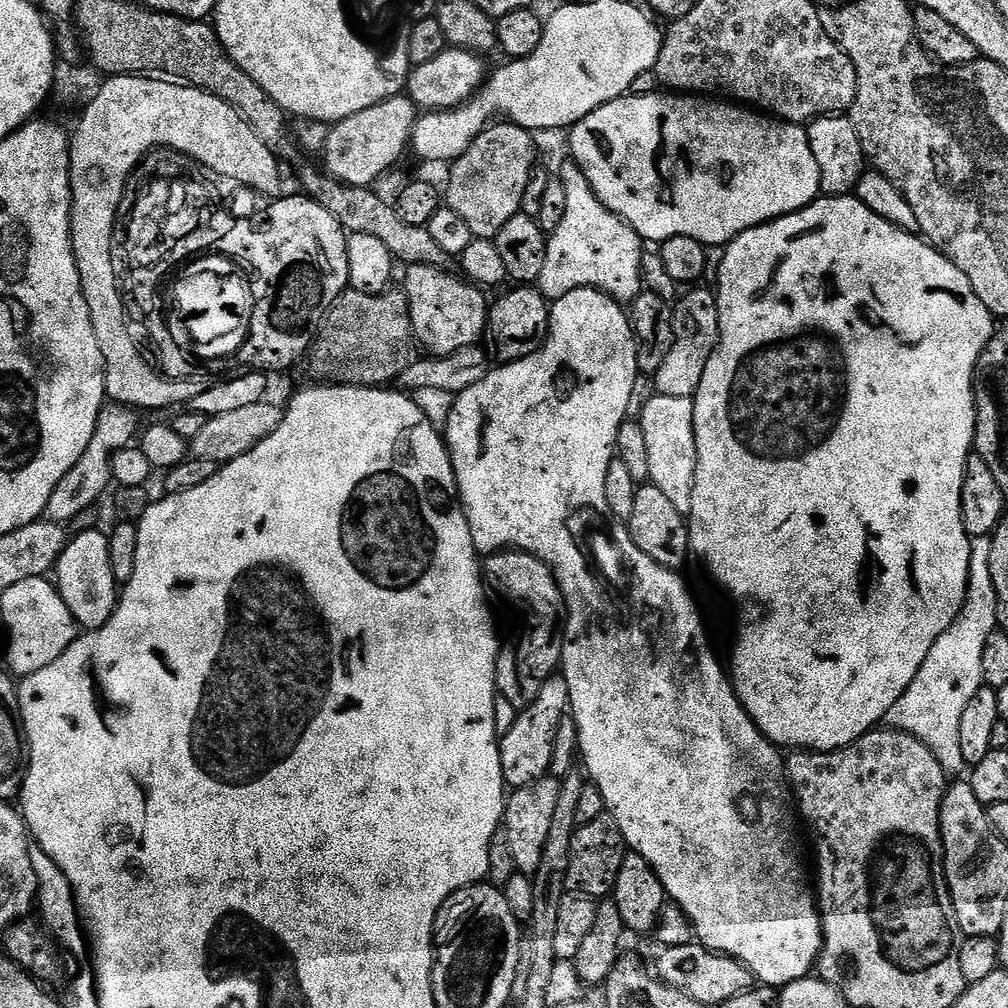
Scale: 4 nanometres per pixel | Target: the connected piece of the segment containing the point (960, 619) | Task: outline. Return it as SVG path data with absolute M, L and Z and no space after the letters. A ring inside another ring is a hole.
M974 536L971 541L972 557L964 604L934 646L930 646L930 654L926 654L926 662L922 662L922 670L918 670L902 698L890 706L886 717L891 727L908 732L923 742L948 774L965 771L966 768L962 758L962 714L970 698L974 698L984 684L982 650L994 630L996 618L996 591L990 572L992 541L987 536Z

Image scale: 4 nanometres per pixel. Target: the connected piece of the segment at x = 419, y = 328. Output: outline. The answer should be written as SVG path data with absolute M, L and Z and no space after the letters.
M413 264L405 272L408 273L404 276L402 291L408 298L412 334L415 343L419 347L421 344L428 356L454 354L454 350L481 343L490 304L487 299L484 301L485 293L477 285L434 266Z

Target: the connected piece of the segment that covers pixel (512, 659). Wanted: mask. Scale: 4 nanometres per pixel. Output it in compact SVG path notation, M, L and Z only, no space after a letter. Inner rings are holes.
M519 550L493 552L483 561L482 571L486 584L493 593L505 600L504 608L513 612L520 621L514 629L503 629L500 652L496 655L497 693L515 710L523 710L538 698L542 686L557 675L562 664L562 644L552 631L557 631L562 620L564 598L548 565L537 556ZM493 588L493 589L492 589Z

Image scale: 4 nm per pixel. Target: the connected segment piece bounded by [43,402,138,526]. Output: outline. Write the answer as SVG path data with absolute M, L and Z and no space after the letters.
M105 403L98 414L98 426L94 426L94 438L90 438L90 446L86 446L86 454L82 454L82 458L74 462L74 470L70 470L70 474L66 474L62 482L58 482L58 490L50 494L50 502L46 506L43 519L68 526L78 514L96 504L95 500L107 490L108 484L113 483L112 459L116 452L129 447L137 439L136 416L137 409L129 408L126 404Z

